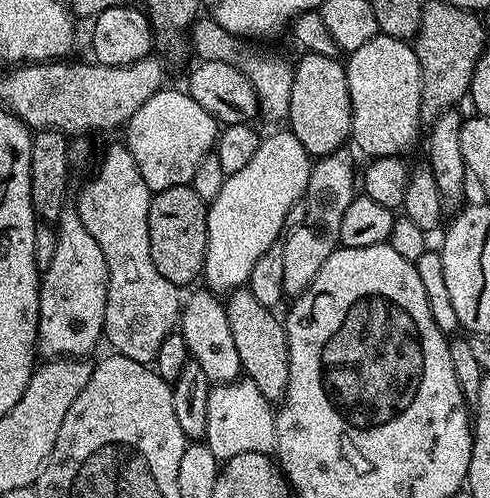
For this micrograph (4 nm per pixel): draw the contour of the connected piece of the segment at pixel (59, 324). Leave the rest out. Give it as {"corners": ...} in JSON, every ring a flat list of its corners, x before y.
{"corners":[[67,209,60,213,56,224,56,254,52,257,52,265,41,272,38,288,38,337,36,347,46,354,47,360,63,357,86,357,89,351,103,338,104,309,108,297,108,265,104,261,104,252,88,229,84,229,84,221,80,221,77,210]]}

